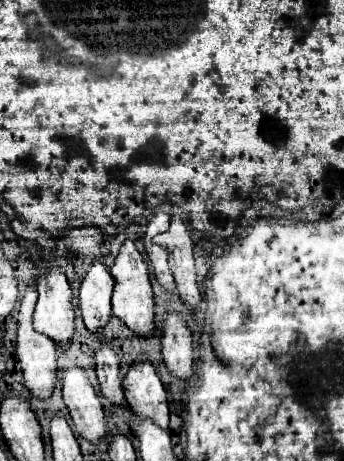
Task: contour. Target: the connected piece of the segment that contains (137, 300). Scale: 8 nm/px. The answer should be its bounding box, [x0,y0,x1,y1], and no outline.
[110,240,154,336]

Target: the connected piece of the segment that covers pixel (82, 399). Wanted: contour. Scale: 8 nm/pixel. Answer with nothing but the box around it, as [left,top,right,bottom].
[62,366,106,442]

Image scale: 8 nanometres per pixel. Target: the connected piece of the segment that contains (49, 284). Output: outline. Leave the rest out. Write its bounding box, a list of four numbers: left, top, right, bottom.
[34,262,74,344]

